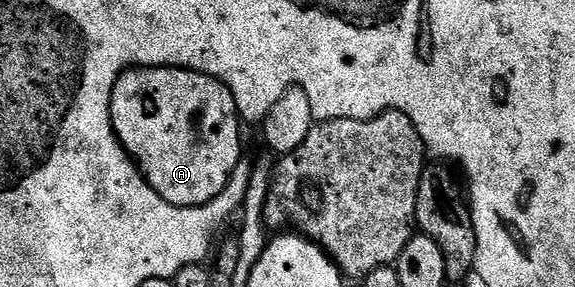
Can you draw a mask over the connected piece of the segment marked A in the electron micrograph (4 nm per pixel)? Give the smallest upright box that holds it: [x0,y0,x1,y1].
[112,67,242,207]

